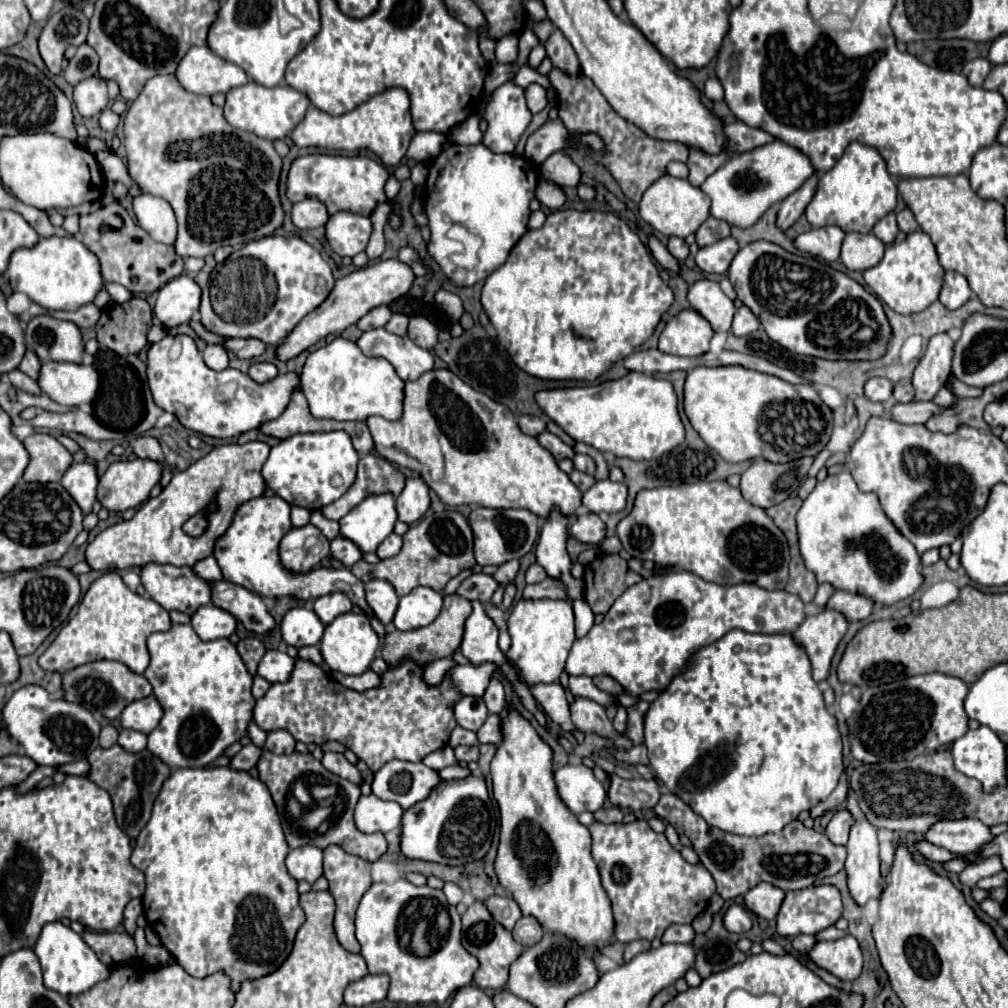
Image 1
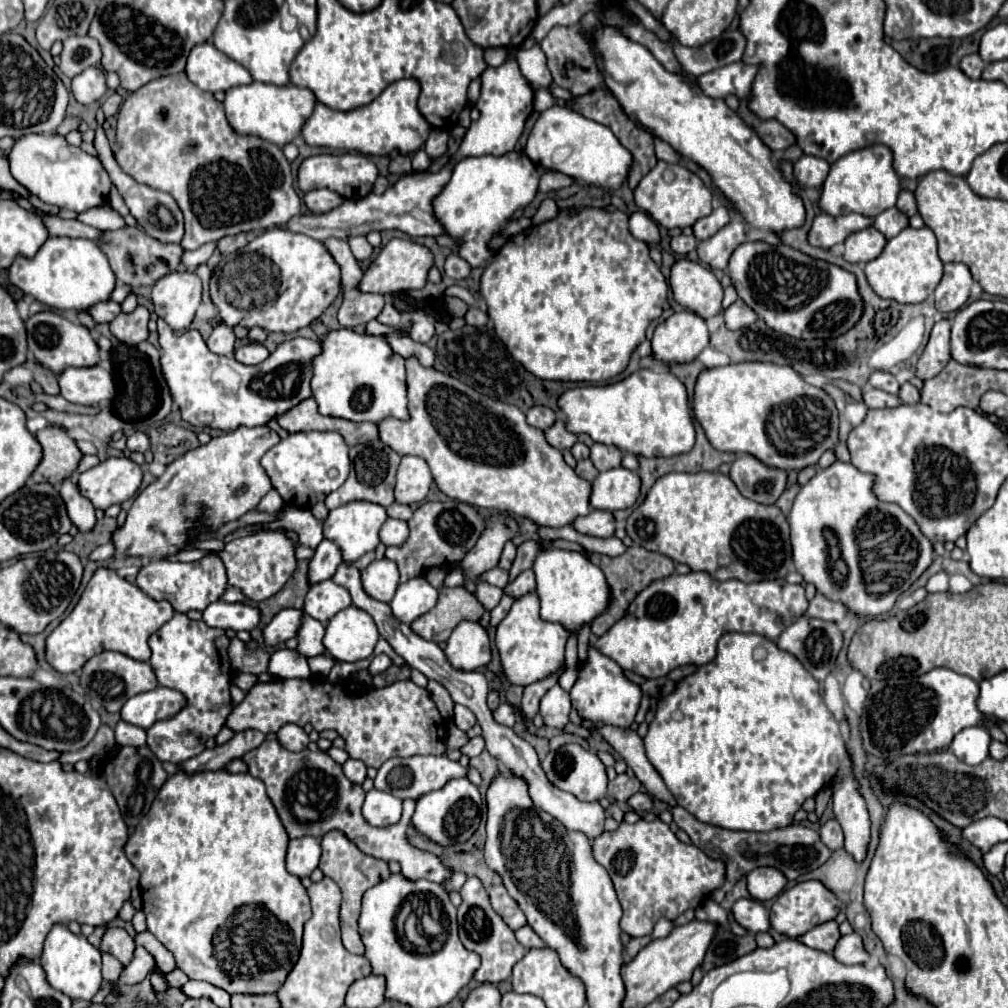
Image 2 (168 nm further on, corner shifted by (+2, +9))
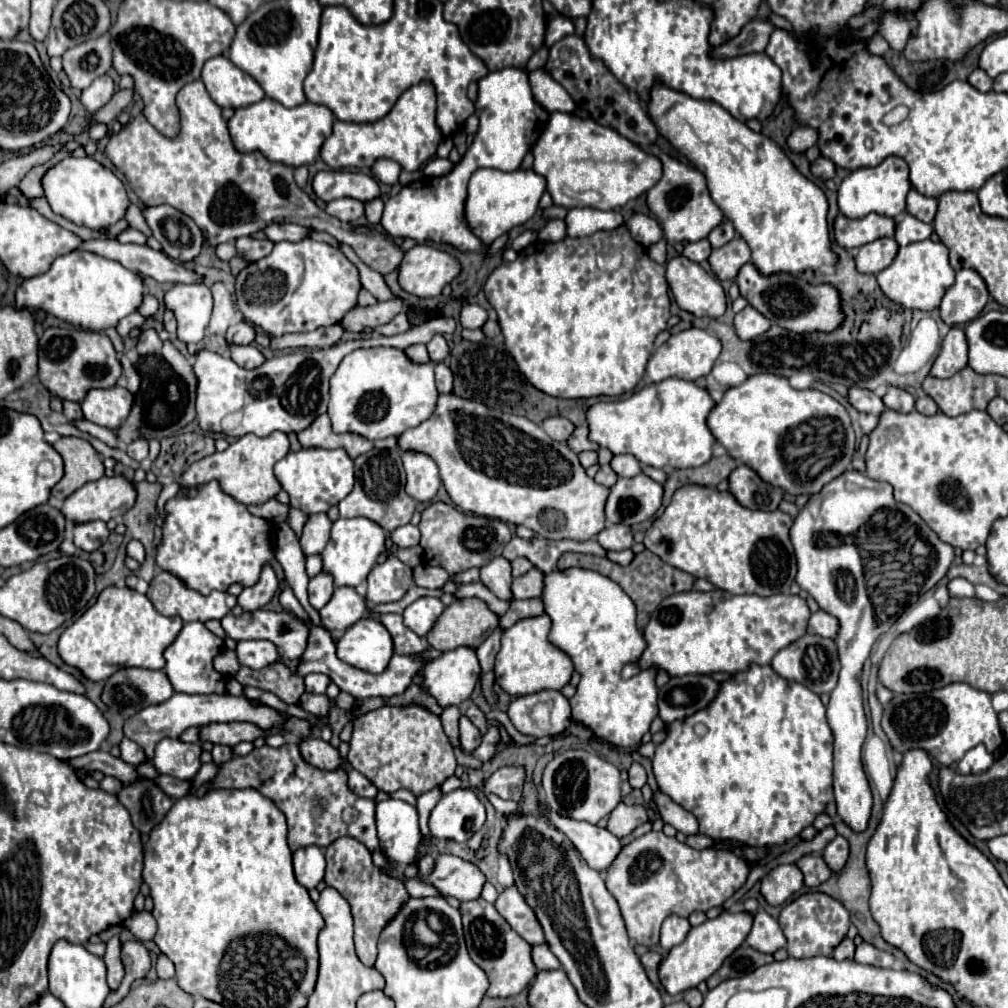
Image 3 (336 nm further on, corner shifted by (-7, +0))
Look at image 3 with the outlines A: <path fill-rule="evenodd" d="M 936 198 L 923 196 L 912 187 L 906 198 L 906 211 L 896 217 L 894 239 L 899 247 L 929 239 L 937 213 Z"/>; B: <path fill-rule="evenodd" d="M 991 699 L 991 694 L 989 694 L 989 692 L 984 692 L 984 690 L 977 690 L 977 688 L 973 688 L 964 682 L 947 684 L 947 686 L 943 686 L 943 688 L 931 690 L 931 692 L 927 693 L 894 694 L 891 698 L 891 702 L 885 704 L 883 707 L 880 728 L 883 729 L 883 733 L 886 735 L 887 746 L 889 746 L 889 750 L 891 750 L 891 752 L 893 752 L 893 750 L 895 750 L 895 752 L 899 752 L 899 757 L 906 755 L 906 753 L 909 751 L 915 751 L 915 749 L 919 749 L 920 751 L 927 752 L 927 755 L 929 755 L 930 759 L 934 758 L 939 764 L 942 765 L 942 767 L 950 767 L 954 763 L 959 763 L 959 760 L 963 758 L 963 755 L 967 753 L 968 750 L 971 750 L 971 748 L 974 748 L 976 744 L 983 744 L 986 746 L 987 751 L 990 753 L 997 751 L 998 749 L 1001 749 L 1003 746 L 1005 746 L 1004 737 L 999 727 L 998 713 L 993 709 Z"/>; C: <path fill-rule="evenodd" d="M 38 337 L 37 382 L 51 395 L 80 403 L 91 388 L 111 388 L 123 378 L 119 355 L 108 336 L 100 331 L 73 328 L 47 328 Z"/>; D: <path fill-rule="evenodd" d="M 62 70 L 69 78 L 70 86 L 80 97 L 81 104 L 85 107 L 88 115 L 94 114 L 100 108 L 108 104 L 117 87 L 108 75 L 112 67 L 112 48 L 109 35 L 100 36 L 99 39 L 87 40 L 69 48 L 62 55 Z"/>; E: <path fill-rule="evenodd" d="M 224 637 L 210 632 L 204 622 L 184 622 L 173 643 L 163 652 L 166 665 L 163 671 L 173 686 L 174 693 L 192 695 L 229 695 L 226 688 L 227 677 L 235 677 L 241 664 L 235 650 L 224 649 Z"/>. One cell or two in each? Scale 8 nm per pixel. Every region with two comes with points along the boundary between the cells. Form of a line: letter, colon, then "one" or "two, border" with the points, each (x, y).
A: two, border (906, 211), (916, 219), (931, 224)
B: one
C: one
D: two, border (107, 74), (99, 75), (78, 93)
E: two, border (223, 648), (212, 659), (212, 665), (220, 673), (227, 676)

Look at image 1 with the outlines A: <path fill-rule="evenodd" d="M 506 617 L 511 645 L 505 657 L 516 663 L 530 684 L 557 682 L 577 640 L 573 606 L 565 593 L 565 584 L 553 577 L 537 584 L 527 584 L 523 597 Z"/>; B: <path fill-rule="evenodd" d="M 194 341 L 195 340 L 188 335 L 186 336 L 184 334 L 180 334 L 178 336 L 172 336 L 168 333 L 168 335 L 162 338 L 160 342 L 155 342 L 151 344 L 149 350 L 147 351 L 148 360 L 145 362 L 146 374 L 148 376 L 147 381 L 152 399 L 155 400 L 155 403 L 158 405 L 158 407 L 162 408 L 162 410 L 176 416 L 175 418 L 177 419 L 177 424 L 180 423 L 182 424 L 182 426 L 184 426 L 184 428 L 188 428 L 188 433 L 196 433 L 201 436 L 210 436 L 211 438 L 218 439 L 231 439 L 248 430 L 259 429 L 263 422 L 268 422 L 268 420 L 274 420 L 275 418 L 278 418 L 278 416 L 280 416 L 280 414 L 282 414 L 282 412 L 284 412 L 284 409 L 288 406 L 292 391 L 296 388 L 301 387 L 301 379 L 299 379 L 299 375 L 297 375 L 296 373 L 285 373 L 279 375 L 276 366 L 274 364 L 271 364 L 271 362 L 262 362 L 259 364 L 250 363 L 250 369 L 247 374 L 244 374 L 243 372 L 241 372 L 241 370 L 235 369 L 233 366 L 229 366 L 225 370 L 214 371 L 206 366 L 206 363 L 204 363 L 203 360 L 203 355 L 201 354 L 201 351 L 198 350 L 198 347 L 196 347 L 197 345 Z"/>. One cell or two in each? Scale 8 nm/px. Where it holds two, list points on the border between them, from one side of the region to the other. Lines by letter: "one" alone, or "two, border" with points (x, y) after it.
A: two, border (522, 597), (561, 598), (568, 601)
B: two, border (246, 375), (249, 375), (258, 383), (264, 383), (278, 375)

